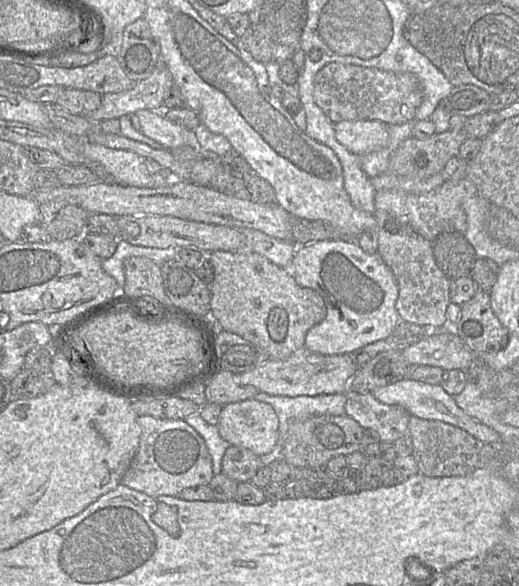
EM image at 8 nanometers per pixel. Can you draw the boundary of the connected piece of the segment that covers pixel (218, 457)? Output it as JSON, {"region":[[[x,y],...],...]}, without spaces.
{"region":[[[199,413],[186,417],[185,421],[203,438],[211,456],[213,474],[220,474],[222,472],[222,458],[230,444],[220,436],[217,426],[207,423]]]}

